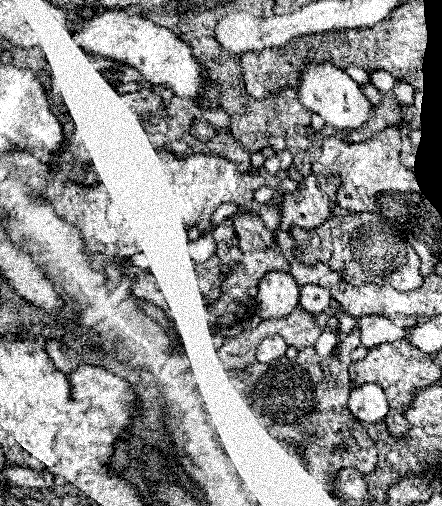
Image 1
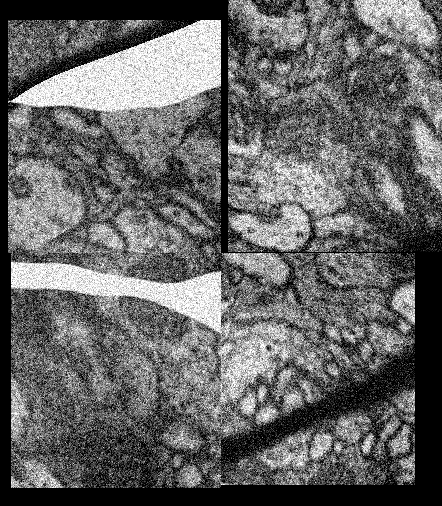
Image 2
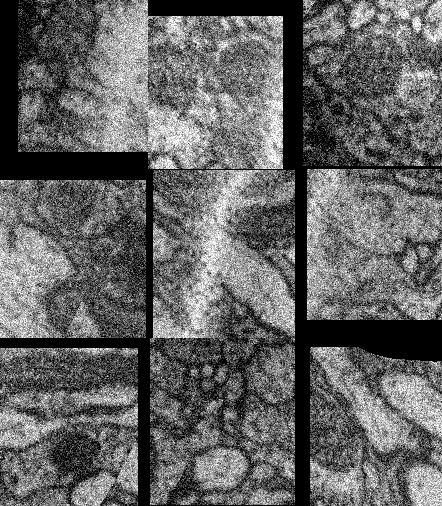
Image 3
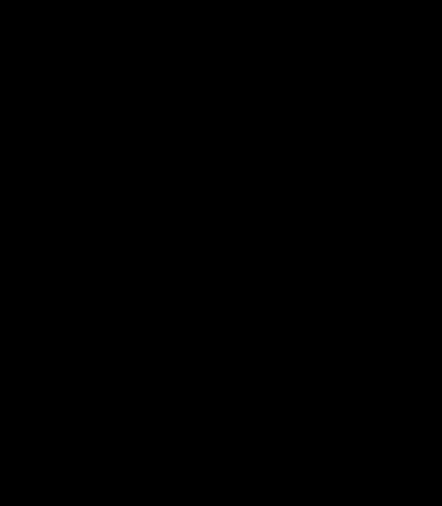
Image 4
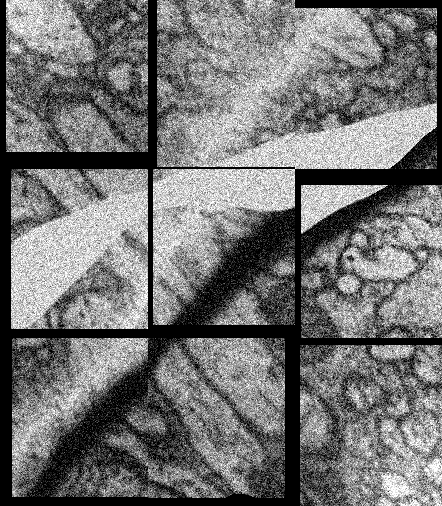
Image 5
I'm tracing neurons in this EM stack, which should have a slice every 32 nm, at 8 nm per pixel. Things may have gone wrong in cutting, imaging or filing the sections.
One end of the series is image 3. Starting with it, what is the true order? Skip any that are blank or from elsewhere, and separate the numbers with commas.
3, 2, 1, 5

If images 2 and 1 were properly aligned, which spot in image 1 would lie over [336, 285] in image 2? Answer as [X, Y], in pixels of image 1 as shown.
[261, 99]

